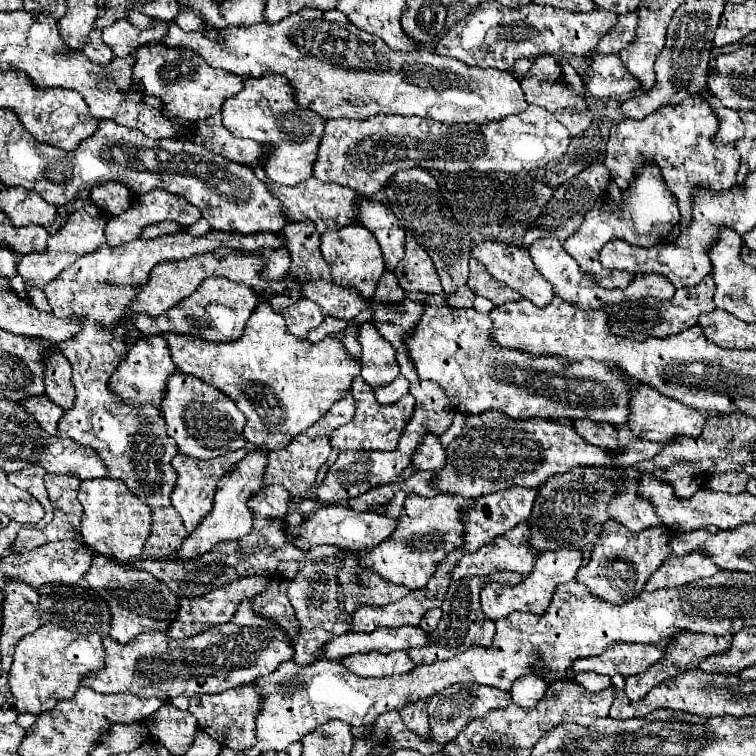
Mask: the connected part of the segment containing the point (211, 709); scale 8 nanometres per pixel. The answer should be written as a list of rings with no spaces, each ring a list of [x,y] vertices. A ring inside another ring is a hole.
[[[239,686],[235,690],[227,690],[227,694],[217,696],[191,696],[189,712],[197,718],[199,728],[215,738],[221,746],[229,746],[237,752],[245,752],[255,744],[255,718],[261,710],[261,692],[259,686]]]

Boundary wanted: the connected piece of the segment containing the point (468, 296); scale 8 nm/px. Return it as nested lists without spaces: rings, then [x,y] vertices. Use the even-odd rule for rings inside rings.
[[[459,286],[457,292],[445,296],[445,304],[449,308],[471,308],[473,306],[473,292],[469,286]]]

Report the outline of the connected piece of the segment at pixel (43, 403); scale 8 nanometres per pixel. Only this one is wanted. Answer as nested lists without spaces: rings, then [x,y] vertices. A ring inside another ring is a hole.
[[[47,396],[39,398],[27,398],[27,402],[19,402],[27,414],[31,414],[37,424],[47,432],[47,434],[57,434],[57,422],[63,416],[63,408],[51,402]]]

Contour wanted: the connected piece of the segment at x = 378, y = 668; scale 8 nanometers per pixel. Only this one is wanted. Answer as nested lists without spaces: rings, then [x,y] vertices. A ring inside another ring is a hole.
[[[403,650],[389,654],[381,652],[353,654],[353,658],[343,658],[343,666],[359,676],[391,676],[391,674],[405,674],[415,668],[413,660]]]

